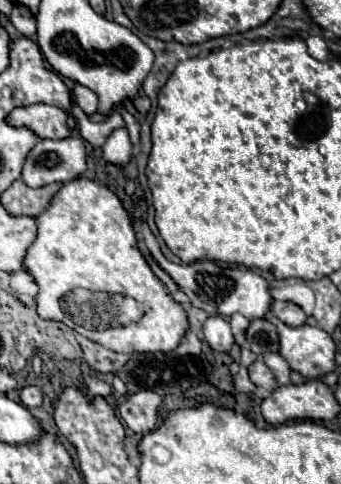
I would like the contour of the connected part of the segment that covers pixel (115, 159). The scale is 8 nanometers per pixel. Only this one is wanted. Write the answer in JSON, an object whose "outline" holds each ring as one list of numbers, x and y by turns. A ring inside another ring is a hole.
{"outline":[[117,128,111,132,103,146,103,158,115,166,123,166,131,158,131,140,127,128]]}

